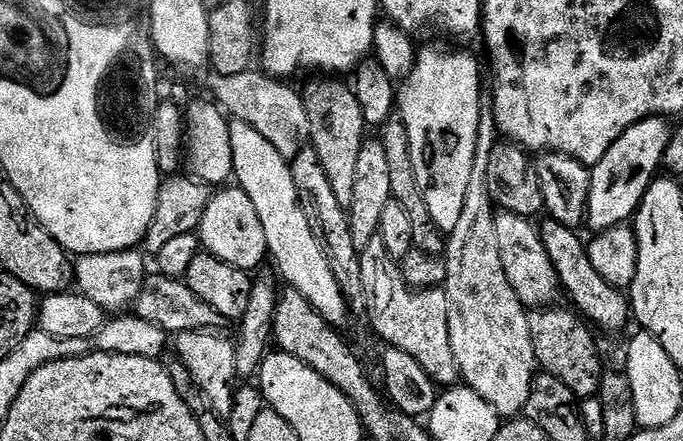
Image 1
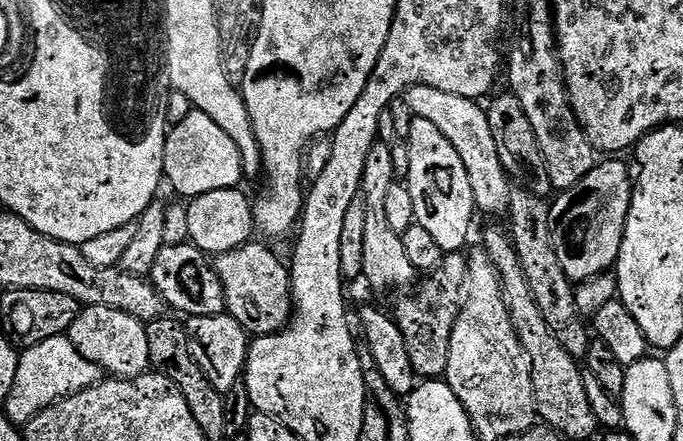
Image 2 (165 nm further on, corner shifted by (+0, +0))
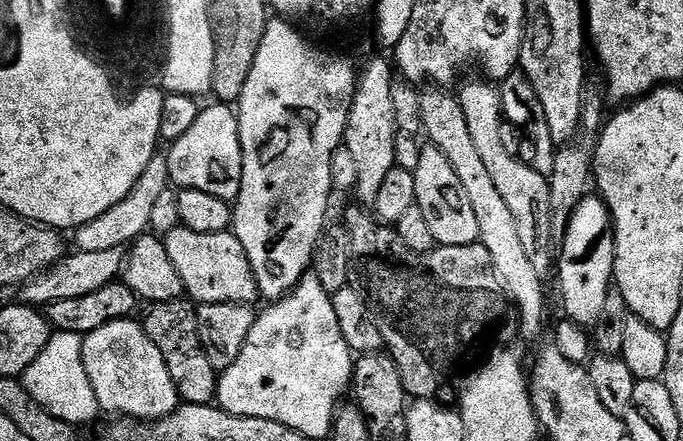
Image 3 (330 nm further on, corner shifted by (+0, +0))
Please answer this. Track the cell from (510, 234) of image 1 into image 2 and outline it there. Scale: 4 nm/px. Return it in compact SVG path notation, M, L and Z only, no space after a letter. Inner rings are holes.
M425 84L409 88L402 99L410 106L415 119L434 122L434 126L446 134L450 146L458 150L458 158L462 158L462 166L466 166L466 174L470 177L470 190L474 190L477 213L481 217L507 217L514 185L502 166L502 158L498 158L498 142L494 142L494 134L490 131L487 111L475 100L458 98L458 94L446 94Z

